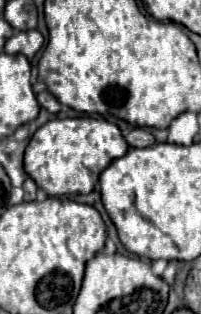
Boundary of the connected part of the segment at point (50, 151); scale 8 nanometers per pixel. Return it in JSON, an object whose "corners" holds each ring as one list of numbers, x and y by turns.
{"corners":[[52,119,32,135,24,153,24,169,50,197,76,193,86,195,94,189,100,173,110,165,110,161,122,157,126,151,128,143,120,129,106,119]]}

